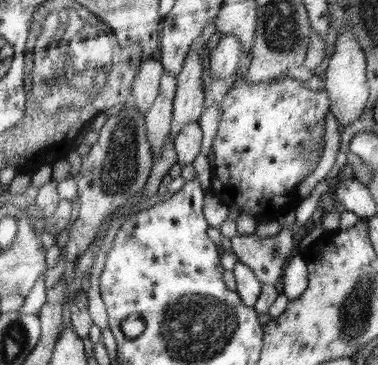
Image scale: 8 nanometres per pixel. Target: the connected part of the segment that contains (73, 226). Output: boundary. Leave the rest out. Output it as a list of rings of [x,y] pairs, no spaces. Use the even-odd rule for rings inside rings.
[[[131,99],[125,109],[107,118],[99,133],[99,139],[91,145],[89,154],[82,157],[81,171],[73,177],[78,185],[76,202],[80,205],[79,215],[67,227],[68,240],[64,249],[61,249],[59,264],[48,269],[44,275],[47,290],[62,279],[69,260],[75,262],[88,250],[106,217],[118,211],[119,207],[144,189],[153,171],[154,155],[147,136],[145,114],[134,107]]]

